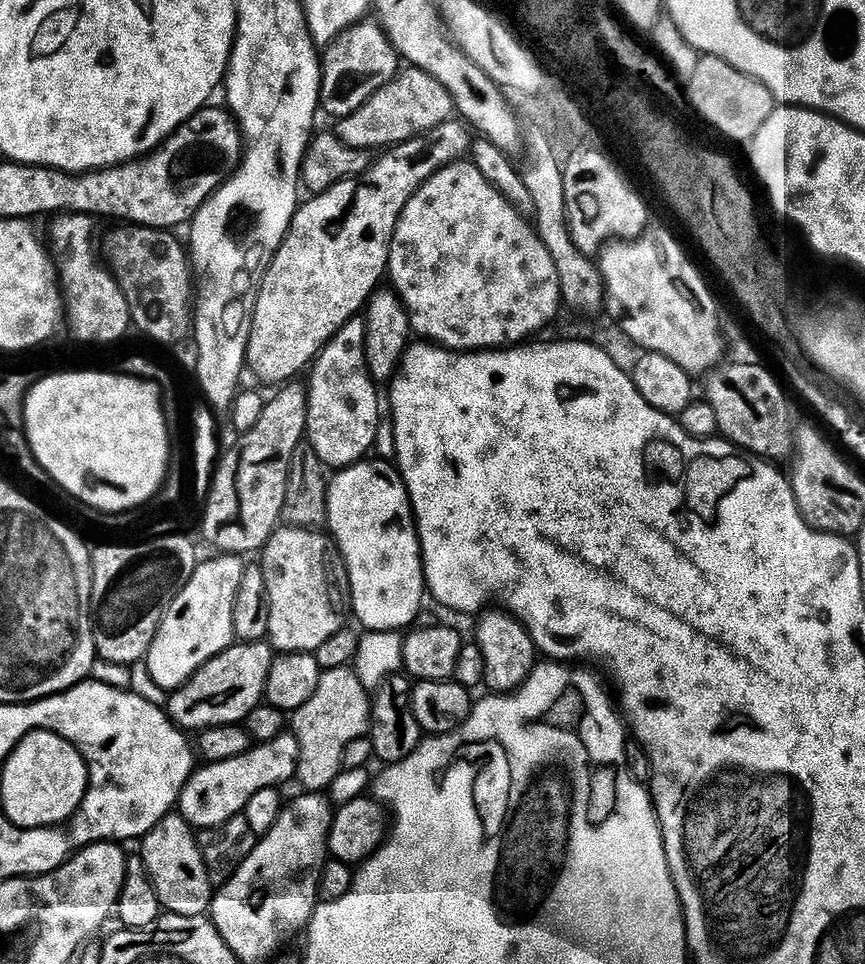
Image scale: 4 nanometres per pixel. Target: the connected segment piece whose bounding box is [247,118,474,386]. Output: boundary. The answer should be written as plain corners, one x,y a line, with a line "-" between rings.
453,118
447,120
445,124
439,124
437,128
431,128
429,132
425,132
423,136
415,136
413,140
407,140
404,144
397,144
391,150
385,151
384,156
375,161
372,167
364,173
363,176
357,176
354,180
343,180
338,182
330,190
313,195
312,200
305,199
299,205
293,224
289,228
289,232
285,236
285,240
281,244
281,248
274,254
273,262
261,282
260,293
257,296
256,307
253,312
253,328
249,338
249,348
247,357
247,367
253,372
258,379
264,384
276,384
275,386
283,386
293,378
299,377
299,372
309,367
319,356
320,352
332,341
332,336
337,330
345,324
347,320
359,317
362,309
367,305
368,299
372,297
372,293
381,287
382,281
385,279
388,270
388,255
390,254
390,246
392,245
392,235
398,226
398,218
402,214
402,210
410,198
414,198
424,183
426,183
434,173
440,171
448,164
454,164
463,161
469,155
470,149
473,147
474,138
470,131
469,125
461,122
459,119

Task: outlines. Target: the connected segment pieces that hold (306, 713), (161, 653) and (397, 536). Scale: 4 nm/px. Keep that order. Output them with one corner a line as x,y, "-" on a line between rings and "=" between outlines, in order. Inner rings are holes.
348,666
327,668
320,675
318,690
313,698
291,715
290,730
299,743
297,781
305,787
303,789
307,793
318,794
327,791
343,769
343,758
349,744
371,733
371,701
369,689
362,686
355,669
=
217,555
217,560
208,560
197,563
190,582
174,598
174,602
168,607
168,612
160,623
158,634
150,646
146,657
148,672
152,680
160,688
175,690
183,687
200,668
202,662
210,662
215,656
222,654
234,644
237,639
236,626
234,624
234,610
236,609
236,591
242,586
242,578
246,567
243,555
=
368,463
341,468
333,475
336,477
331,477
326,528
348,567
351,611
360,619
359,627
370,632
400,632
411,629
425,607
426,585
420,536
416,532
416,518
411,507
375,508
368,504
363,508
360,504
352,504
352,492
404,492
404,479
391,463

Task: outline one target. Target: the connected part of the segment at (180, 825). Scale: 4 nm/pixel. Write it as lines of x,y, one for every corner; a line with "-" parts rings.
169,814
143,836
141,848
138,848
138,855
144,859
148,877
160,899
161,909
173,916
202,916
212,906
214,881
204,861
201,841
196,841
195,835
192,825
183,816

